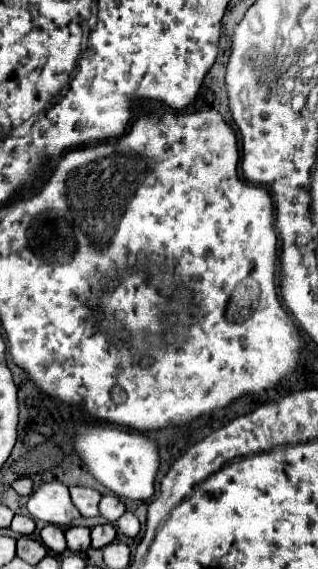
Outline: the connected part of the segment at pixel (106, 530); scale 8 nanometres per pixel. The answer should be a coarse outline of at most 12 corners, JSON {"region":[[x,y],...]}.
{"region":[[113,524],[91,528],[91,546],[105,548],[115,540]]}

